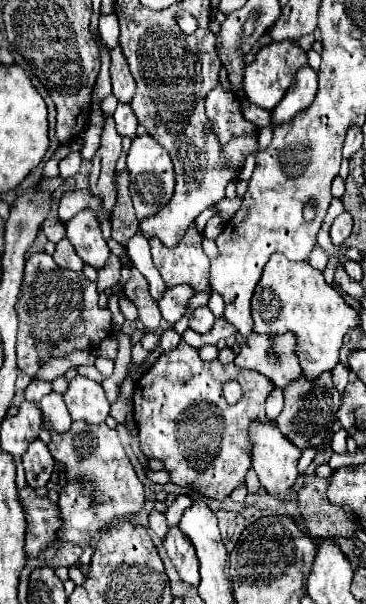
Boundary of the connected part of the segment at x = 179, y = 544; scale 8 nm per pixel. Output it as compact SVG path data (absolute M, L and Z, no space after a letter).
M175 526L169 530L163 546L169 558L173 560L179 576L188 584L197 587L199 585L199 560L197 560L193 544L189 544L189 538Z

